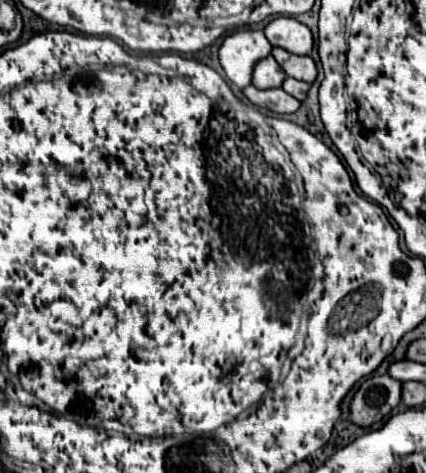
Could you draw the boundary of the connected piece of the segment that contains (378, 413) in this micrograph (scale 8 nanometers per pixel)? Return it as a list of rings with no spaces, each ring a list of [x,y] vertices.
[[[388,374],[372,376],[364,380],[350,402],[350,422],[356,426],[370,426],[380,422],[400,404],[402,382],[396,382]]]

